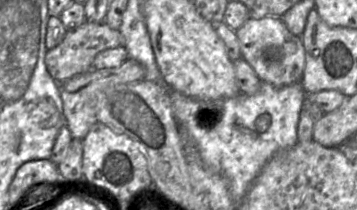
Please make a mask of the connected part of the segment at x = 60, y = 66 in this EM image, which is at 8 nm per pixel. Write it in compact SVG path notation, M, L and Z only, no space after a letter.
M85 21L79 27L66 32L63 40L45 54L45 65L50 76L62 83L71 77L92 69L95 56L106 49L123 46L124 40L119 30L111 29L105 23Z

